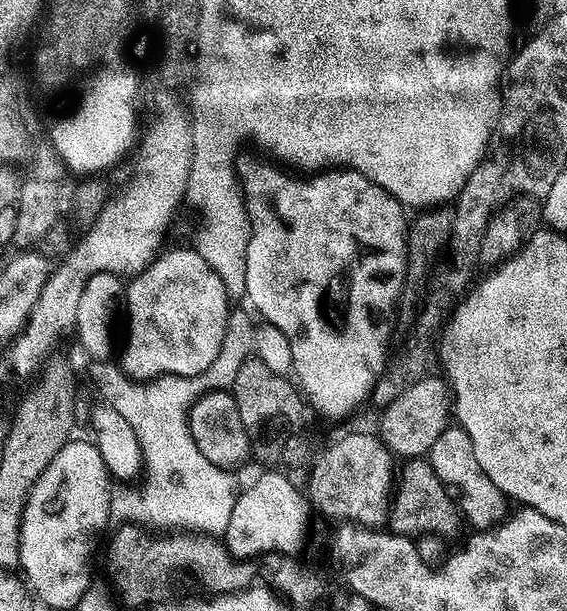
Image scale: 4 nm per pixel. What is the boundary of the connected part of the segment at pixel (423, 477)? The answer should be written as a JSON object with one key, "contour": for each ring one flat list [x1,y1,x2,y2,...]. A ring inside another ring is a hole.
{"contour":[[427,457,408,458,397,471,393,483,393,494,390,496,390,510,387,513,386,526,394,534,416,537,425,533,441,534,451,537,461,526,461,516,456,504,447,494,444,486,434,472]]}

